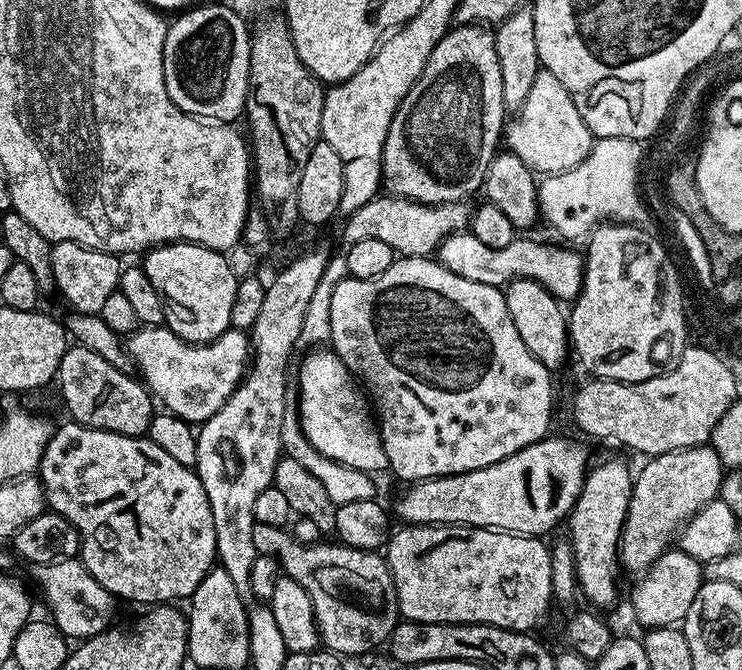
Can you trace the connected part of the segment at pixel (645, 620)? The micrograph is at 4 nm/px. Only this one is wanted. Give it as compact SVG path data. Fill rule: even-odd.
M679 550L663 552L632 588L632 612L641 624L641 629L670 628L683 622L686 610L690 610L705 579L706 572L701 561Z

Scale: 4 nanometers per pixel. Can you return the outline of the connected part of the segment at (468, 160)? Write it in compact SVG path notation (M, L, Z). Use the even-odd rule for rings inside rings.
M461 24L449 28L438 46L434 46L418 82L414 82L406 98L402 98L386 134L382 184L391 195L416 200L419 204L459 204L483 189L488 167L498 154L506 128L502 70L494 50L495 37L491 27Z

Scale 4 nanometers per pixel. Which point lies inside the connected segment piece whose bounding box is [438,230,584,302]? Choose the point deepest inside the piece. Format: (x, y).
(560, 271)

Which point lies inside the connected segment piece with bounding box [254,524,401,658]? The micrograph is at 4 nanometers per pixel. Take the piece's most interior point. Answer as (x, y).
(352, 591)

